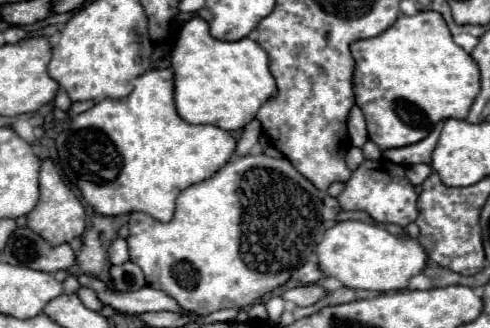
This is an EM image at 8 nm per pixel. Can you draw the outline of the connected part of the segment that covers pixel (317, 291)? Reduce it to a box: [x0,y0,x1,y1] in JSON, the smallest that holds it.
[281,285,325,307]

